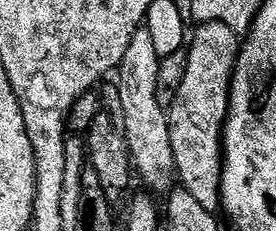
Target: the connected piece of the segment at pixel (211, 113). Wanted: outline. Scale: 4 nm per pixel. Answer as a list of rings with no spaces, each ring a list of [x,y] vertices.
[[[202,22],[195,28],[196,35],[193,38],[191,35],[190,45],[187,47],[186,76],[182,80],[182,88],[178,88],[178,96],[171,106],[167,107],[170,148],[174,148],[179,185],[186,192],[190,192],[190,196],[194,196],[194,200],[198,200],[202,208],[216,212],[222,206],[220,185],[224,179],[224,125],[228,119],[232,77],[236,74],[236,62],[240,59],[242,38],[235,30],[226,28],[226,24],[221,22]]]

